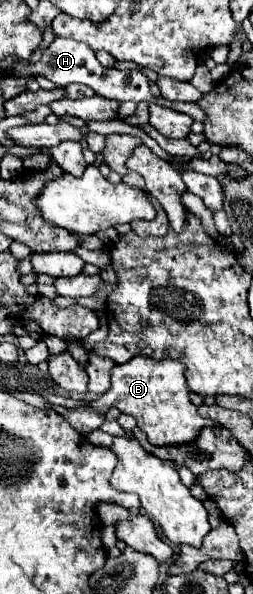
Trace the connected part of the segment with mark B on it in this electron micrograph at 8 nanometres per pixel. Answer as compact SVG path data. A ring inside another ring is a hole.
M136 356L130 362L116 364L112 368L112 388L98 396L98 400L92 402L94 410L74 410L74 416L70 416L70 410L56 406L56 412L62 414L74 430L80 434L88 434L102 424L102 414L110 406L116 406L122 414L130 414L136 418L138 428L146 432L150 444L154 446L168 446L168 444L188 444L196 438L198 430L204 426L218 426L210 418L202 418L196 410L196 406L188 398L188 384L184 378L184 364L176 360L154 360Z

